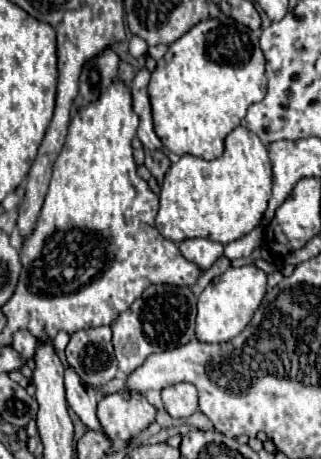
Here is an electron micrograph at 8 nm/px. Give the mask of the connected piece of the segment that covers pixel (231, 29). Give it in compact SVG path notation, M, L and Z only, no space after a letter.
M226 16L198 22L182 38L170 44L168 52L158 60L148 84L154 130L164 148L178 156L192 154L204 160L218 158L224 152L224 138L242 124L248 106L266 96L264 64L266 60L258 44L258 34Z

